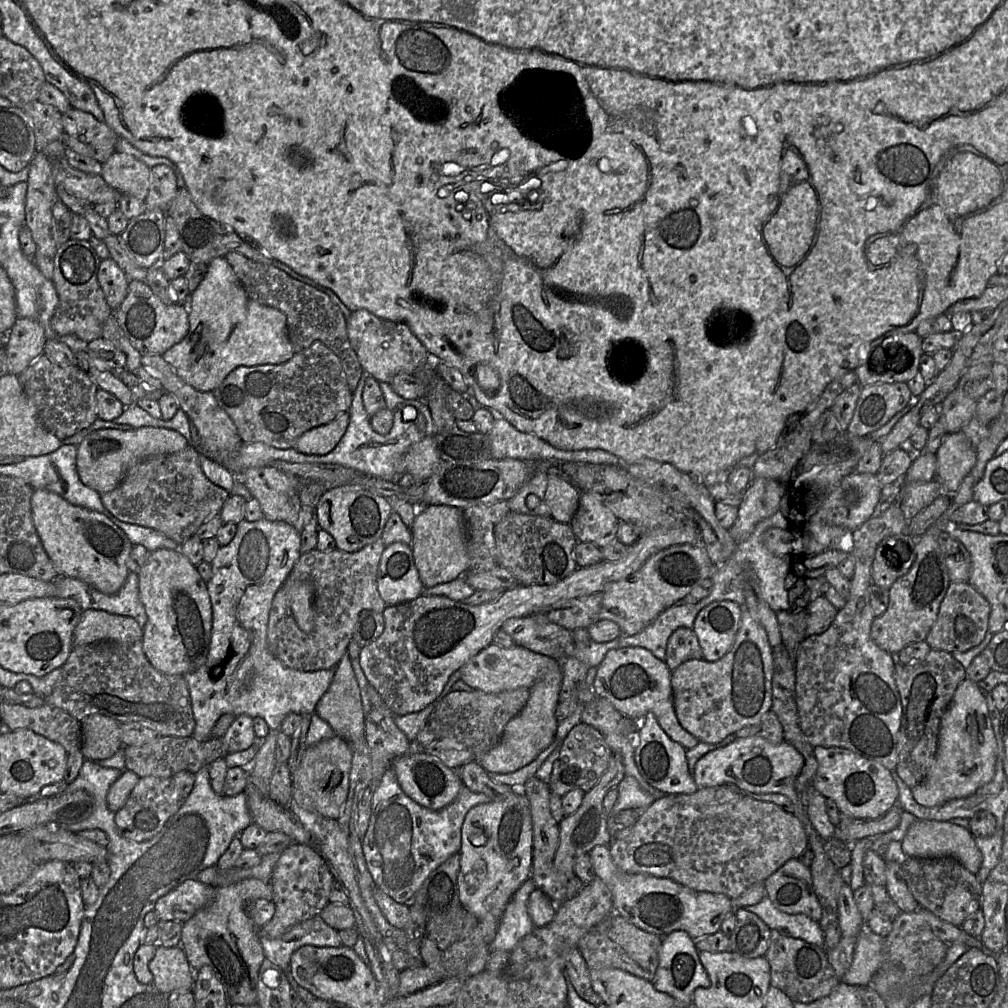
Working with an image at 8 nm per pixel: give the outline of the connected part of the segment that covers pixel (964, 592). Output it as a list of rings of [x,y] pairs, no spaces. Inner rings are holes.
[[[967,582],[952,583],[947,589],[925,642],[933,650],[965,652],[979,645],[988,632],[990,605],[988,601]]]

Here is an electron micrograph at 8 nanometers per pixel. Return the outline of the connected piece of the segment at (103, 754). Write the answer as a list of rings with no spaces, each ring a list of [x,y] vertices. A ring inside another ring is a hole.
[[[93,714],[81,721],[81,752],[85,759],[101,761],[112,757],[122,747],[119,722],[101,714]]]

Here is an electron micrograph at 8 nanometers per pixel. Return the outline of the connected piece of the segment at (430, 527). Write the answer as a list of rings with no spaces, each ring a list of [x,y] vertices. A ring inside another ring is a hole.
[[[435,504],[418,509],[411,527],[411,549],[424,588],[462,577],[469,569],[467,533],[463,509]]]

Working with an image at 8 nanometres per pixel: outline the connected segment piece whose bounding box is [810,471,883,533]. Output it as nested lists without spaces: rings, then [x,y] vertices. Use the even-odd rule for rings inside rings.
[[[853,471],[841,480],[810,520],[840,526],[851,533],[877,513],[877,506],[881,502],[882,490],[883,487],[876,474],[860,474]]]

